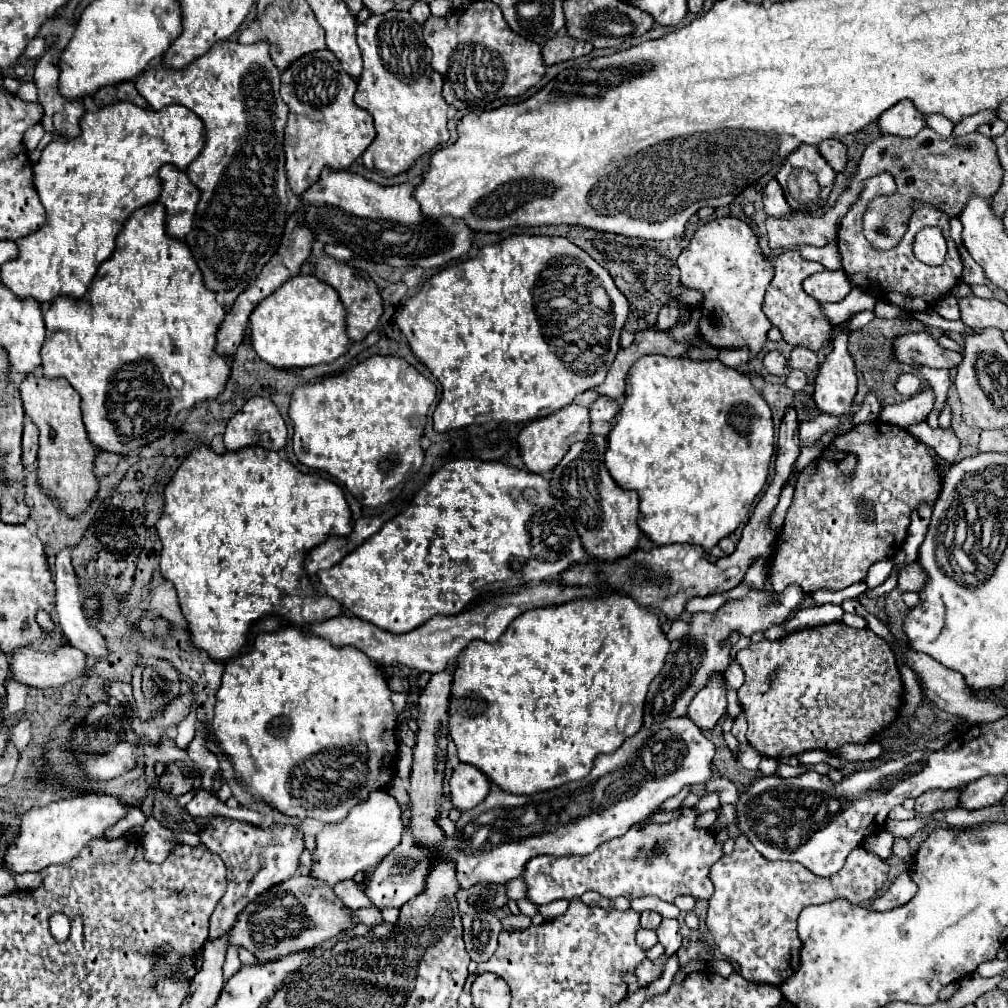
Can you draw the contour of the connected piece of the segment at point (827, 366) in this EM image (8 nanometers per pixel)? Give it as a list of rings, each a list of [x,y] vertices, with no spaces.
[[[839,333],[825,361],[817,369],[813,399],[821,413],[845,415],[851,409],[855,391],[857,391],[855,361],[847,349],[847,335]]]

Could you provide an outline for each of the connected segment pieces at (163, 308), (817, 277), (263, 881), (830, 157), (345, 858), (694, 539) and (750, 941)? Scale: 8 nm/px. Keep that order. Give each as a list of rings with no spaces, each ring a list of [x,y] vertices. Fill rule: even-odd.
[[[151,203],[145,207],[139,207],[133,217],[129,221],[123,223],[123,229],[119,231],[117,239],[115,239],[115,251],[111,255],[109,261],[103,261],[101,267],[97,269],[93,283],[89,285],[89,291],[81,297],[81,299],[73,299],[73,297],[57,297],[49,309],[45,311],[45,327],[47,327],[47,339],[43,343],[41,349],[41,367],[43,367],[43,375],[47,377],[65,377],[73,389],[81,395],[81,413],[83,413],[83,423],[87,427],[89,439],[93,445],[97,445],[99,449],[111,451],[111,453],[131,453],[135,449],[141,449],[145,445],[149,445],[151,441],[163,437],[173,423],[173,417],[183,411],[193,407],[197,401],[205,401],[205,399],[213,399],[221,393],[221,389],[225,387],[225,381],[229,377],[231,367],[227,365],[227,361],[223,357],[219,357],[215,353],[215,333],[225,317],[225,307],[217,301],[215,291],[209,291],[201,279],[201,269],[197,267],[197,261],[193,261],[193,255],[189,255],[189,245],[185,241],[173,239],[171,235],[165,235],[165,207],[161,207],[161,203]],[[173,375],[179,375],[183,385],[177,387],[173,385]]]
[[[843,271],[813,273],[803,281],[803,289],[819,303],[841,301],[853,287]]]
[[[213,817],[207,823],[207,827],[201,831],[201,843],[205,843],[209,851],[219,855],[227,867],[227,891],[213,911],[209,937],[219,937],[229,931],[247,903],[251,903],[271,885],[287,881],[299,869],[299,859],[305,851],[303,831],[293,825],[273,823],[271,827],[263,829],[225,817]]]
[[[825,139],[825,141],[821,141],[819,145],[817,145],[817,149],[819,149],[819,153],[829,161],[829,165],[839,173],[839,171],[843,171],[843,165],[845,165],[845,161],[847,161],[847,149],[845,149],[845,145],[841,143],[841,141],[837,141],[837,139]]]
[[[385,789],[373,791],[363,803],[353,807],[349,815],[339,823],[325,825],[317,835],[317,849],[313,853],[313,871],[315,879],[323,879],[329,885],[337,881],[351,879],[357,871],[367,871],[385,859],[389,851],[393,851],[403,837],[405,819],[401,805],[389,795]]]
[[[649,355],[641,357],[627,375],[627,391],[625,391],[625,403],[621,405],[613,429],[609,433],[609,447],[605,453],[605,465],[611,473],[611,477],[617,481],[623,489],[635,489],[639,493],[641,505],[639,505],[639,527],[641,531],[651,537],[655,545],[669,545],[669,543],[691,543],[701,545],[705,551],[715,547],[719,539],[731,535],[745,519],[749,519],[751,505],[757,499],[757,495],[763,491],[769,475],[769,461],[773,453],[775,443],[775,429],[773,429],[773,417],[767,401],[761,397],[761,393],[753,387],[749,375],[739,373],[737,369],[731,369],[723,365],[719,359],[709,361],[695,361],[689,357],[665,357],[665,355]]]
[[[745,835],[737,837],[731,855],[723,855],[711,867],[715,893],[709,899],[707,929],[719,951],[737,961],[741,975],[751,983],[779,987],[793,977],[801,961],[801,939],[797,935],[797,915],[807,905],[821,905],[833,899],[847,899],[861,905],[877,895],[889,879],[889,863],[877,859],[863,847],[849,853],[843,869],[831,877],[817,877],[799,863],[769,861],[757,855],[757,849]]]

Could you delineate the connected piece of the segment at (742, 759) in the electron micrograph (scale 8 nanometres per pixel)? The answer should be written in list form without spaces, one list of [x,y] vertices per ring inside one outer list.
[[[725,733],[725,741],[727,741],[729,749],[737,755],[739,765],[743,765],[745,769],[749,769],[749,771],[753,771],[753,773],[759,771],[761,755],[759,755],[755,749],[751,749],[749,743],[741,743],[741,741],[737,741],[731,733]]]

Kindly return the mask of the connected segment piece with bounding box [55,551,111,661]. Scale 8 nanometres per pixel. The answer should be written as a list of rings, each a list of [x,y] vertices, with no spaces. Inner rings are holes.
[[[61,551],[55,557],[55,585],[57,585],[57,615],[59,615],[59,625],[61,625],[63,633],[65,633],[65,637],[69,639],[69,643],[73,647],[77,647],[79,651],[83,651],[93,661],[101,661],[101,659],[109,657],[111,651],[107,647],[105,637],[95,627],[91,627],[85,621],[85,617],[83,617],[79,581],[77,581],[77,575],[73,571],[73,565],[71,565],[71,551]]]

